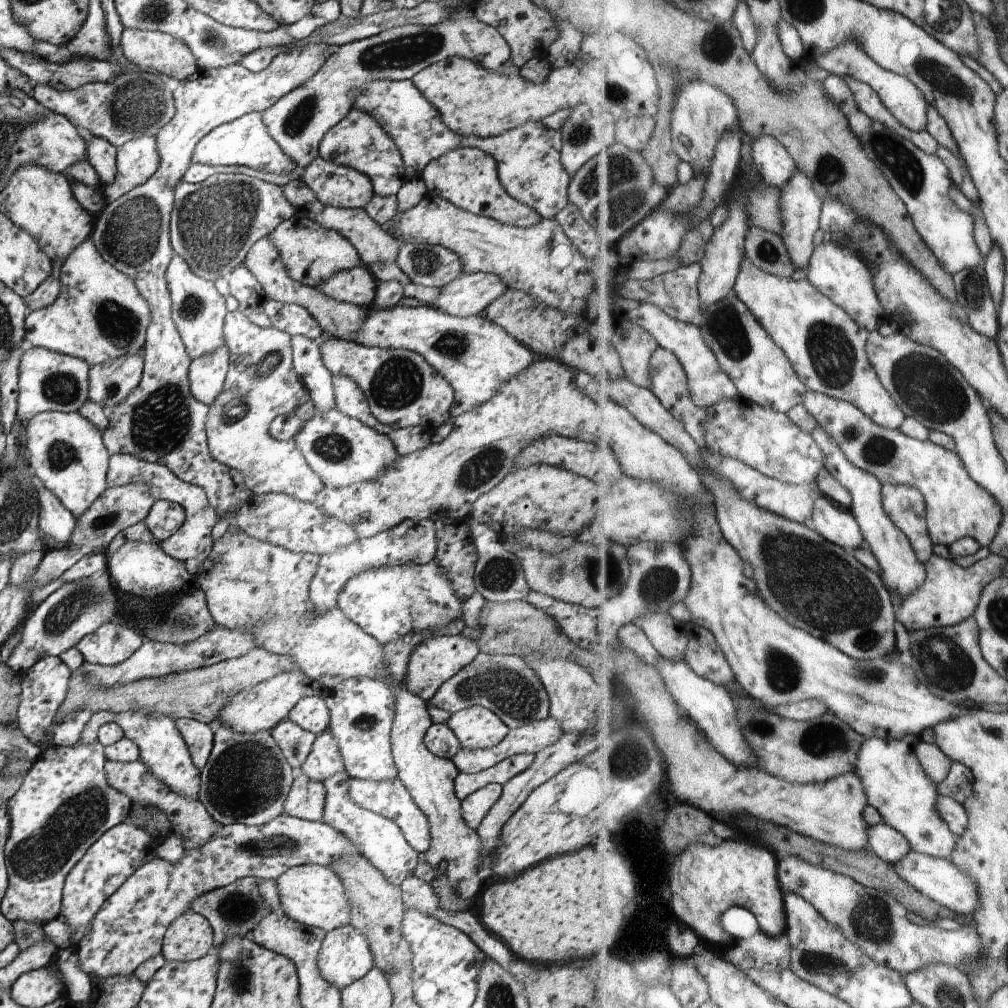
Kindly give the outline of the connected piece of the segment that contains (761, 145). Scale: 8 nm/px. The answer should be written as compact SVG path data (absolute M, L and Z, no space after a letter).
M774 135L757 140L755 157L767 182L776 188L784 188L800 165L787 146Z

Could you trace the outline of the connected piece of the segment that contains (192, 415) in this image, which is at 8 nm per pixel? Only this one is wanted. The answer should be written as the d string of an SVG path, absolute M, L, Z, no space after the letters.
M302 43L288 47L278 53L273 61L259 73L253 73L238 63L220 67L215 69L213 73L199 69L192 76L181 81L178 88L173 92L177 111L170 122L167 122L162 128L152 131L159 154L159 165L156 172L144 184L107 203L106 208L96 216L95 227L90 236L106 262L125 273L126 276L135 279L137 289L143 298L148 301L151 308L151 323L147 328L147 341L142 350L144 366L141 381L124 400L121 400L112 409L112 412L108 413L109 427L106 432L103 432L104 444L111 455L130 453L145 459L149 463L163 464L180 480L202 488L210 506L216 511L218 520L223 518L226 512L237 512L253 495L253 492L248 487L244 474L218 462L211 455L205 429L209 406L194 398L189 389L187 374L192 360L188 356L180 333L172 320L172 303L165 277L166 269L175 253L169 235L169 222L175 203L175 188L183 180L184 173L193 163L194 147L204 135L218 128L221 124L233 121L242 115L264 112L285 94L292 92L309 78L312 78L325 63L325 60L328 60L334 49L335 47L324 43Z

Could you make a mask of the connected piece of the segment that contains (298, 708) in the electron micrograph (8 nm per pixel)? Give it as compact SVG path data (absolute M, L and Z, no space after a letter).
M323 696L301 698L289 712L288 718L305 731L319 735L329 728L329 710Z

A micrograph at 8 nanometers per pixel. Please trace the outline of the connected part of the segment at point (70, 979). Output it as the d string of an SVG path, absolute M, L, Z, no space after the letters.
M67 948L66 950L57 951L55 955L56 966L63 976L64 991L68 1000L74 1003L90 1005L94 982L79 967L76 950Z

